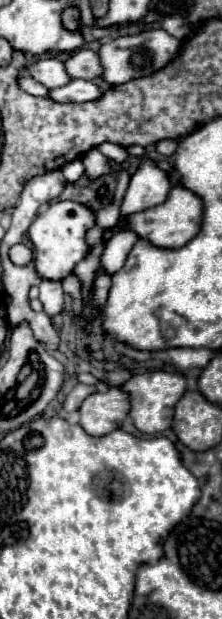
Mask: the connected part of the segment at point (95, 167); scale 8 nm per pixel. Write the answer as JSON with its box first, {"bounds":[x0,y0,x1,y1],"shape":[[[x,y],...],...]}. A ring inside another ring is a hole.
{"bounds":[82,148,110,180],"shape":[[[98,148],[86,152],[82,162],[84,162],[85,174],[90,180],[99,179],[110,172],[110,160]]]}

